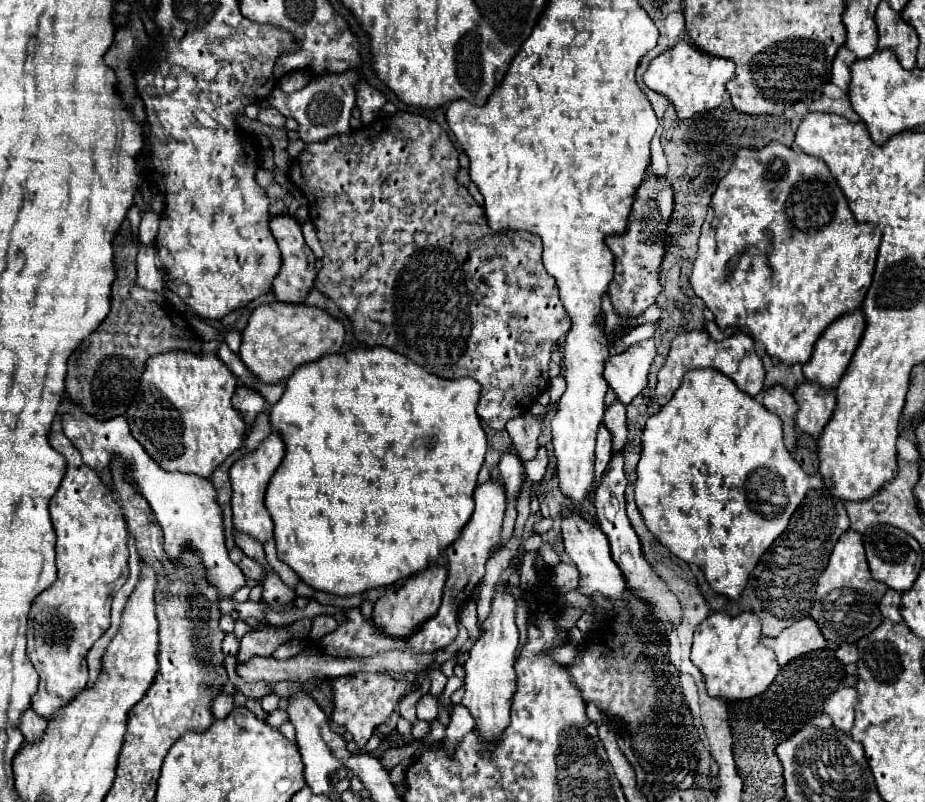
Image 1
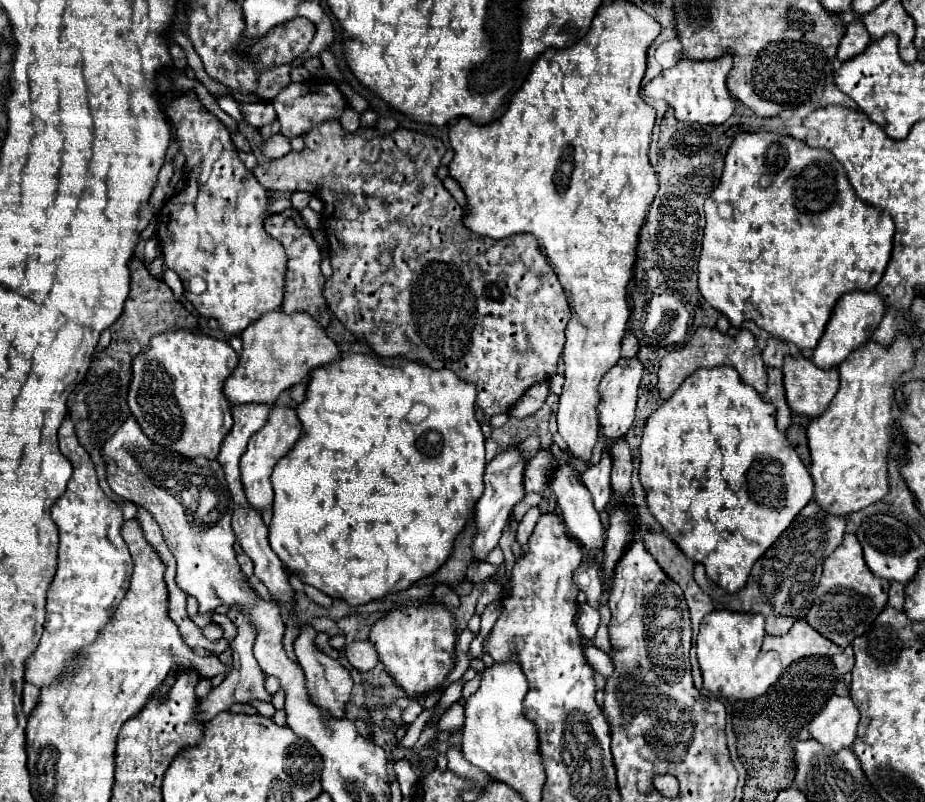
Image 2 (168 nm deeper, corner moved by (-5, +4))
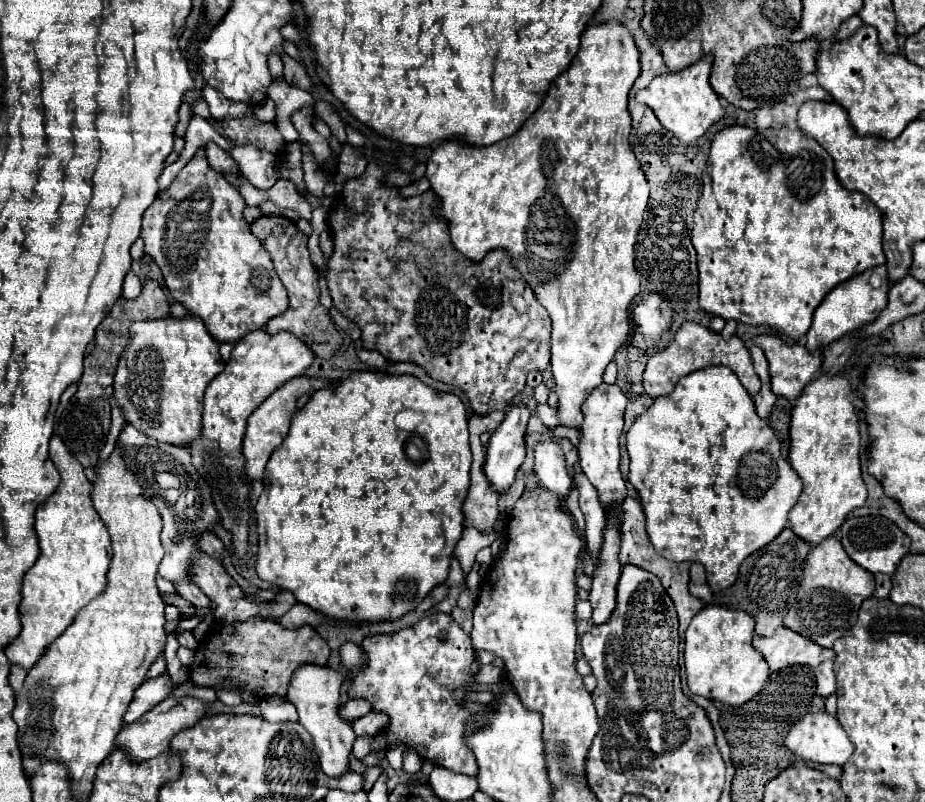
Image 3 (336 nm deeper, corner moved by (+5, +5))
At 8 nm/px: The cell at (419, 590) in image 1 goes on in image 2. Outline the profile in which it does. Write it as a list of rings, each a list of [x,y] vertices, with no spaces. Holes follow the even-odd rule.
[[[443,605],[407,607],[389,611],[379,619],[371,631],[369,641],[379,651],[379,661],[385,665],[385,673],[405,691],[425,697],[443,687],[447,675],[455,667],[457,635],[455,619]]]

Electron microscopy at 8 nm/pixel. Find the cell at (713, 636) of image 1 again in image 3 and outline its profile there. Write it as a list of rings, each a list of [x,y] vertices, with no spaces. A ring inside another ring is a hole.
[[[705,606],[693,616],[685,632],[685,670],[687,684],[693,694],[719,700],[729,706],[749,702],[769,678],[769,666],[761,652],[751,644],[755,620],[743,610],[723,606]]]

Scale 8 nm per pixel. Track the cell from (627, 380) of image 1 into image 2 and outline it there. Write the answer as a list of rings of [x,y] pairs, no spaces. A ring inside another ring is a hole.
[[[621,359],[607,373],[607,377],[603,377],[601,383],[599,383],[599,397],[601,397],[599,407],[597,407],[597,413],[599,413],[599,431],[605,437],[603,449],[609,455],[611,455],[613,441],[625,439],[627,437],[627,431],[633,425],[633,419],[635,419],[635,403],[637,403],[637,389],[639,389],[641,377],[643,377],[643,365],[637,359]]]

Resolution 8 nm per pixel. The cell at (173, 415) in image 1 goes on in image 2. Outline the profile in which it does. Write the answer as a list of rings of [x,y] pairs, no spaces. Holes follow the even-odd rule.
[[[177,329],[169,333],[159,333],[157,337],[151,337],[145,351],[141,351],[133,359],[133,375],[131,385],[127,393],[127,405],[131,409],[131,415],[141,425],[143,433],[159,443],[165,445],[183,457],[207,457],[215,459],[219,455],[221,443],[225,435],[233,427],[231,419],[231,407],[229,401],[223,395],[223,383],[233,373],[239,357],[233,351],[233,347],[227,341],[193,333],[187,329]]]

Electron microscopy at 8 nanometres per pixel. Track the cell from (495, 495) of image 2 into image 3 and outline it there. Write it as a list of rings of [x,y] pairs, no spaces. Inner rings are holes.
[[[519,404],[513,406],[501,426],[491,434],[483,472],[497,494],[503,494],[515,482],[515,474],[525,460],[525,426],[529,410]]]

